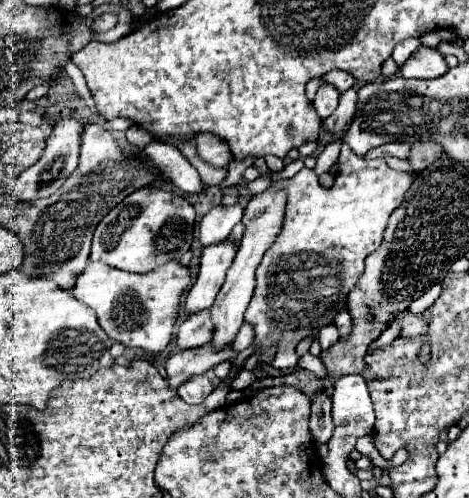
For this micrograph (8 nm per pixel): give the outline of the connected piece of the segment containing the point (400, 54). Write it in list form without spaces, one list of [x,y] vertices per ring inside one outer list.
[[[411,38],[411,40],[403,40],[399,42],[399,46],[395,46],[393,50],[393,60],[397,62],[397,66],[403,66],[407,62],[407,58],[419,48],[419,40]]]

